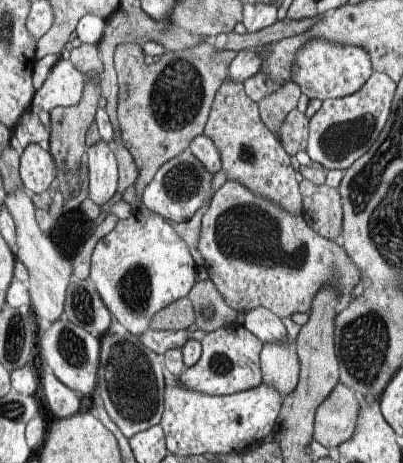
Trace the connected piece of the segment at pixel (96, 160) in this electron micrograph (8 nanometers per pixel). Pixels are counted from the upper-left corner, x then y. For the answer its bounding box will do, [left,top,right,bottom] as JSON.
[88,139,119,207]

